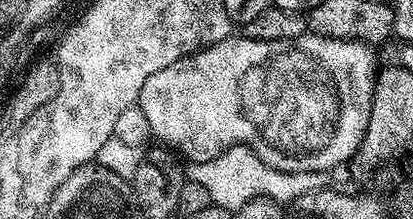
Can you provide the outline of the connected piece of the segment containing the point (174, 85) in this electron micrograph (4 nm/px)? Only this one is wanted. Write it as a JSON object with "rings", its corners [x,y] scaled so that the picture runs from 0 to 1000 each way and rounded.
{"rings":[[[755,142],[678,192],[630,192],[584,155],[559,155],[550,183],[523,192],[501,219],[487,219],[484,233],[470,237],[460,256],[436,265],[436,283],[416,283],[416,301],[404,301],[400,320],[368,338],[368,356],[358,356],[358,374],[349,374],[349,411],[329,425],[329,475],[344,493],[349,525],[358,539],[358,575],[370,635],[390,648],[404,680],[419,685],[433,717],[453,712],[453,735],[475,749],[504,740],[554,676],[569,676],[571,653],[564,639],[605,639],[596,671],[608,676],[639,744],[659,758],[673,785],[789,795],[797,790],[797,767],[809,767],[816,749],[833,744],[835,731],[855,735],[872,648],[886,626],[891,530],[901,502],[901,447],[906,443],[906,352],[910,342],[906,237],[908,224],[898,205],[872,183],[785,174]]]}

